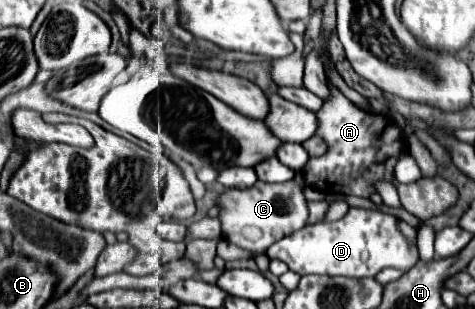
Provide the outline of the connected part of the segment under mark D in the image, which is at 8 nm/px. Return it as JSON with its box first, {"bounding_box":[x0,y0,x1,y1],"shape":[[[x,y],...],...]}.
{"bounding_box":[267,207,419,277],"shape":[[[351,207],[339,221],[305,225],[303,229],[283,237],[267,249],[269,259],[279,259],[299,275],[343,275],[343,277],[375,277],[385,267],[409,271],[419,261],[417,245],[407,241],[393,215]]]}

